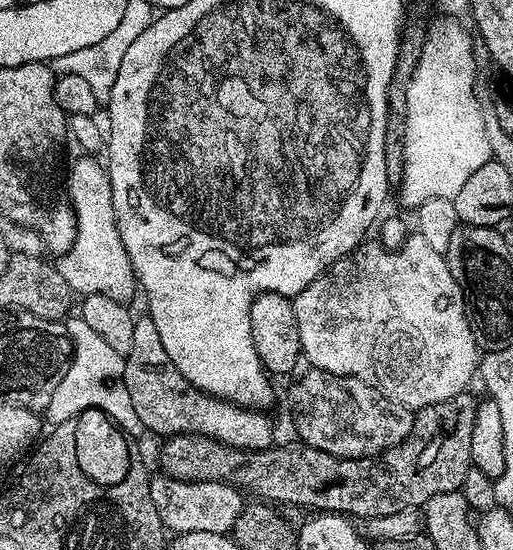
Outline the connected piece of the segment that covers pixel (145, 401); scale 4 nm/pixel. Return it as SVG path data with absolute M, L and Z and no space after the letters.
M148 316L138 317L133 327L135 333L131 339L131 352L124 355L127 396L131 396L131 408L135 408L135 413L139 420L143 420L150 435L198 434L250 452L269 444L265 442L272 440L273 426L269 423L268 413L237 406L222 398L212 398L195 388L187 376L183 376L183 372L171 364L171 356L167 356L163 340Z

